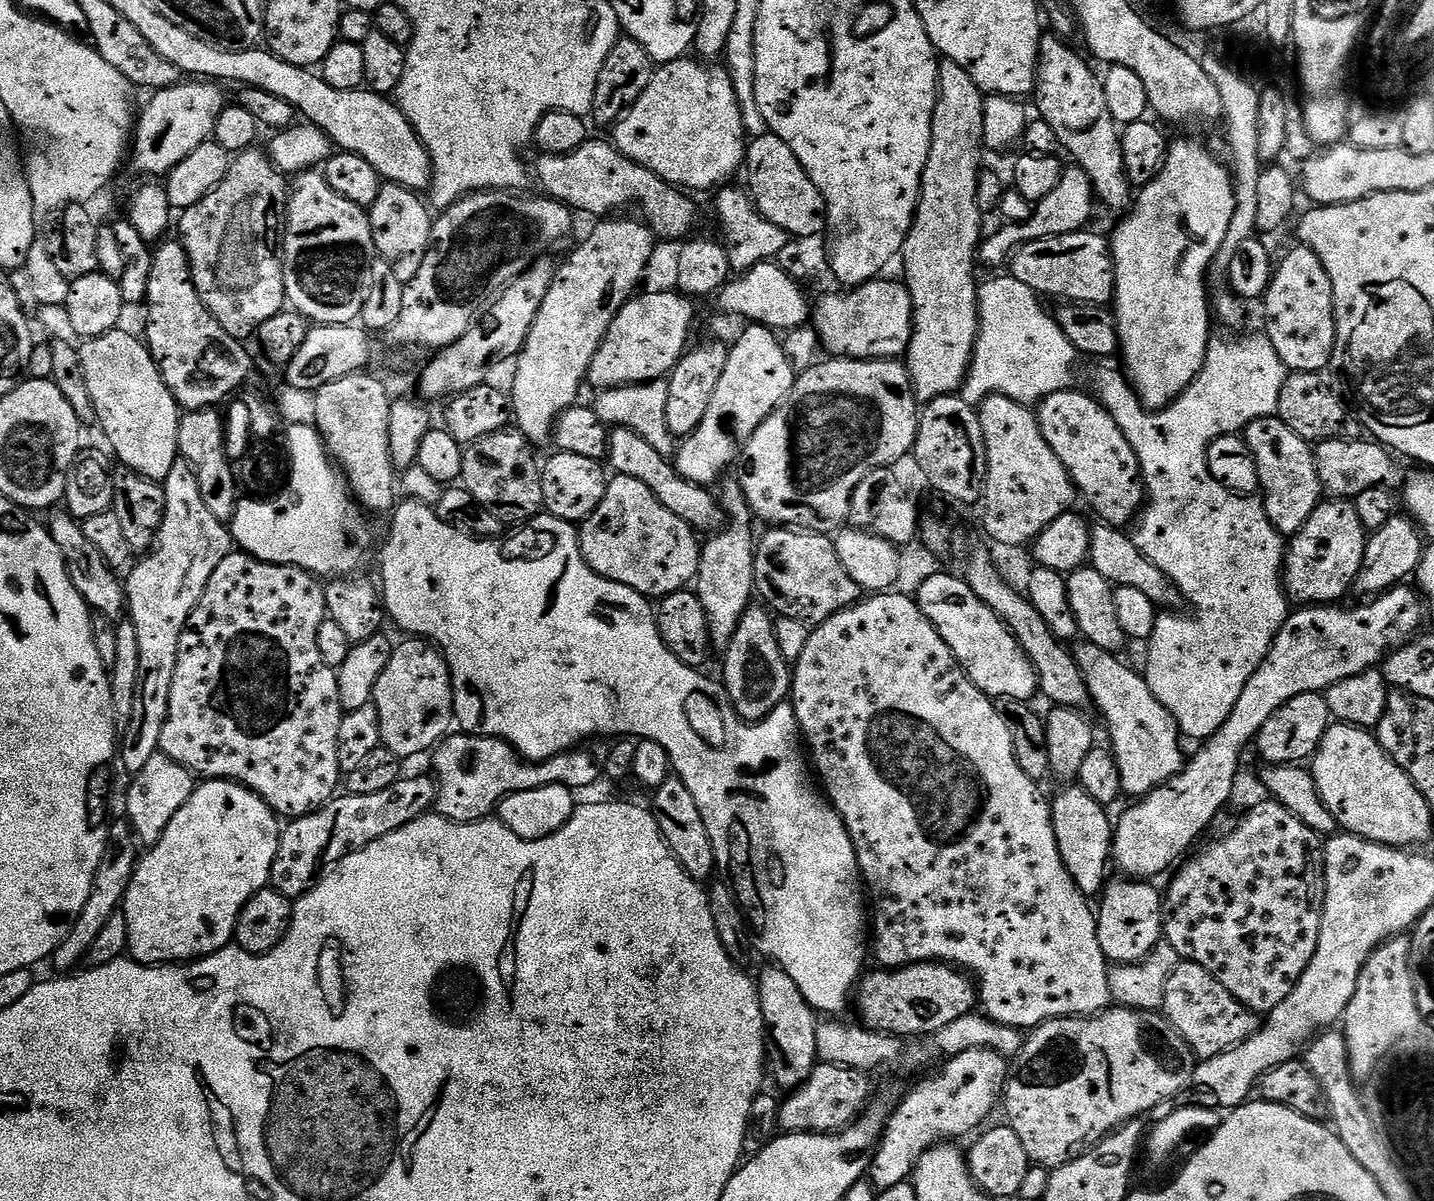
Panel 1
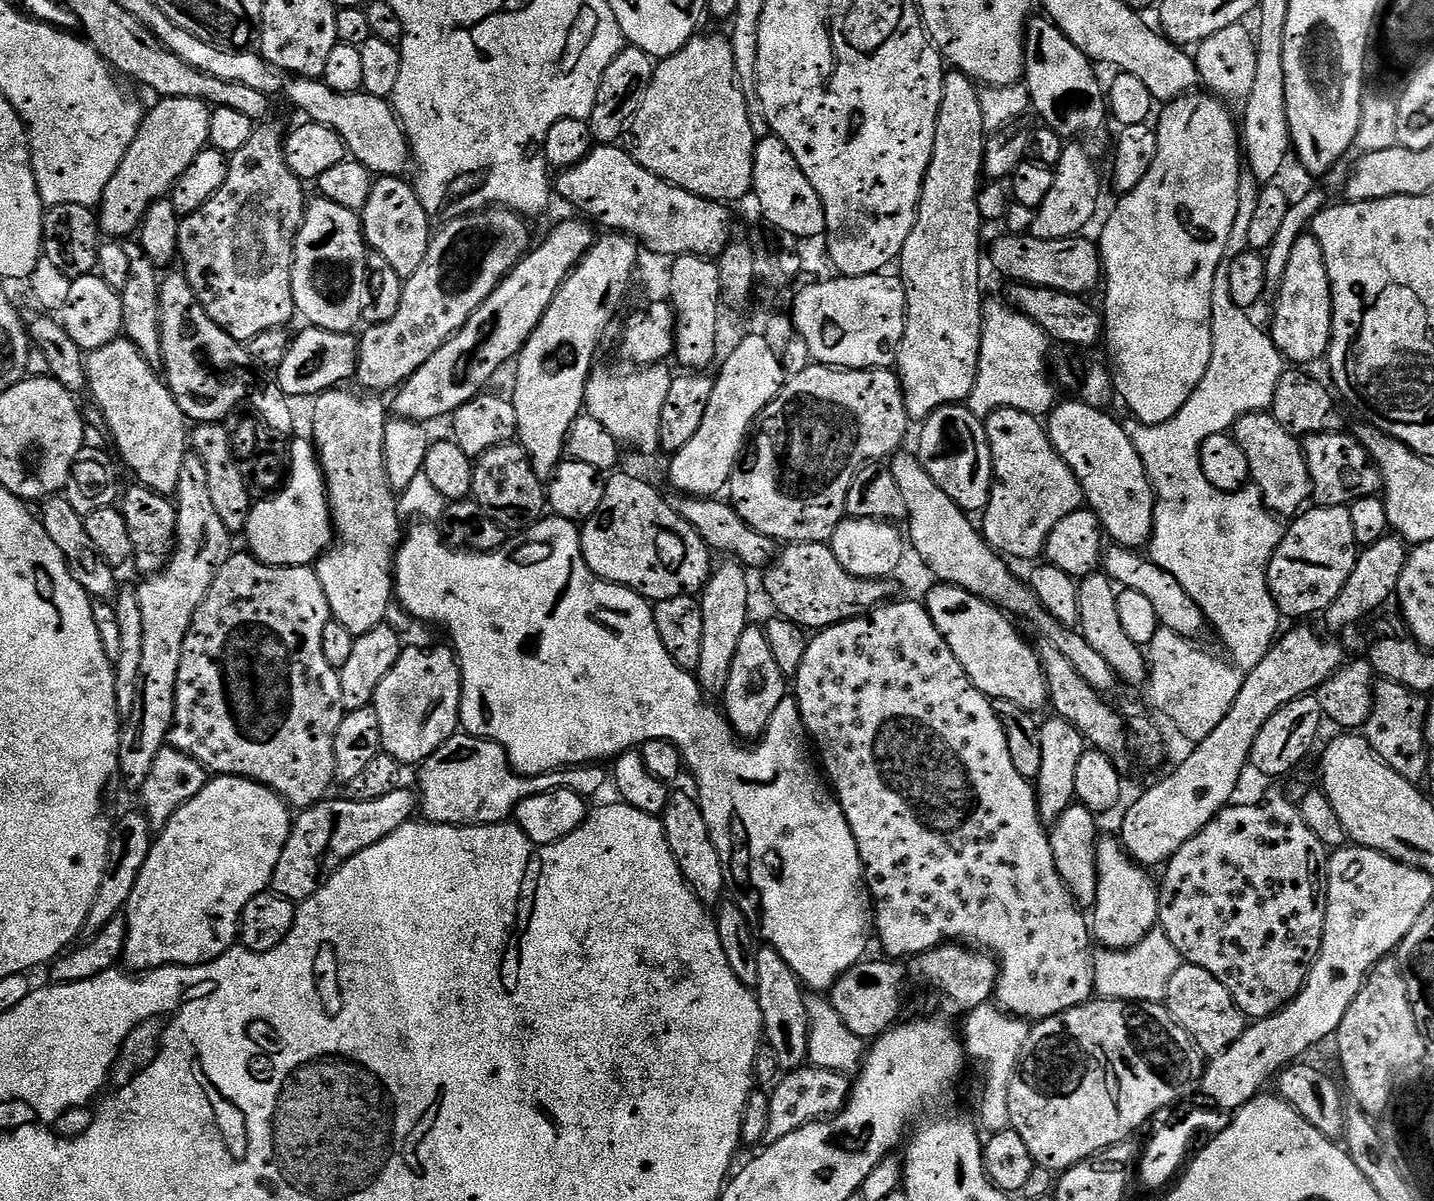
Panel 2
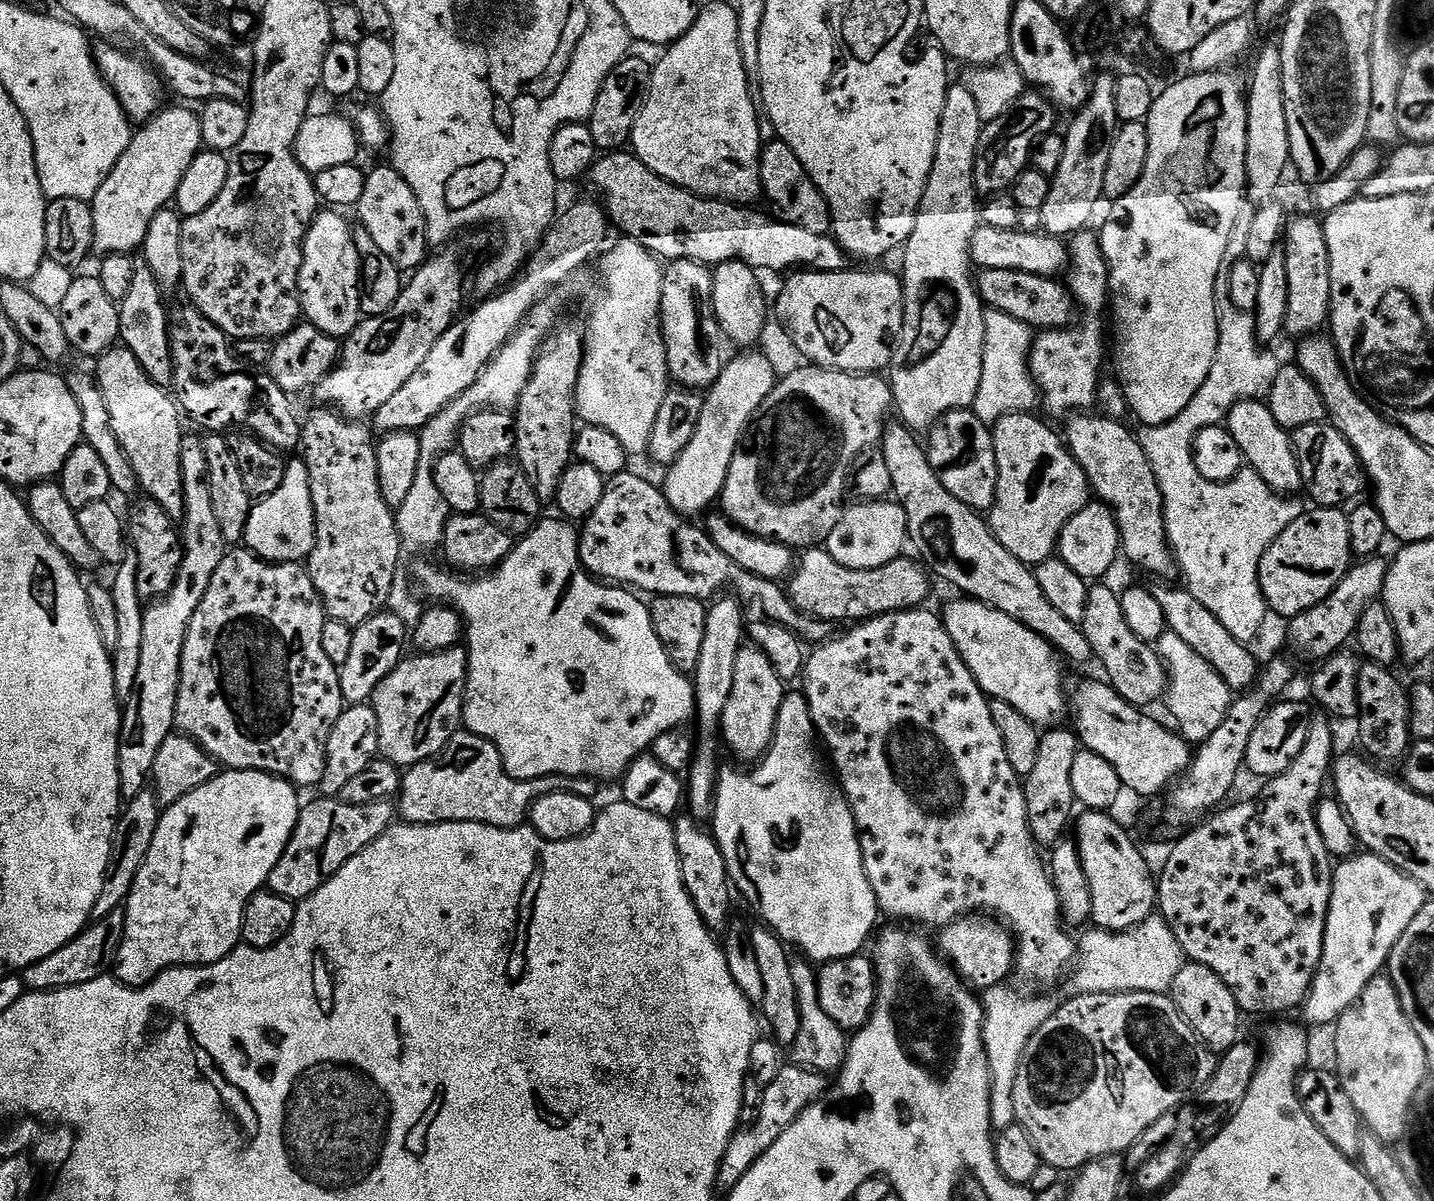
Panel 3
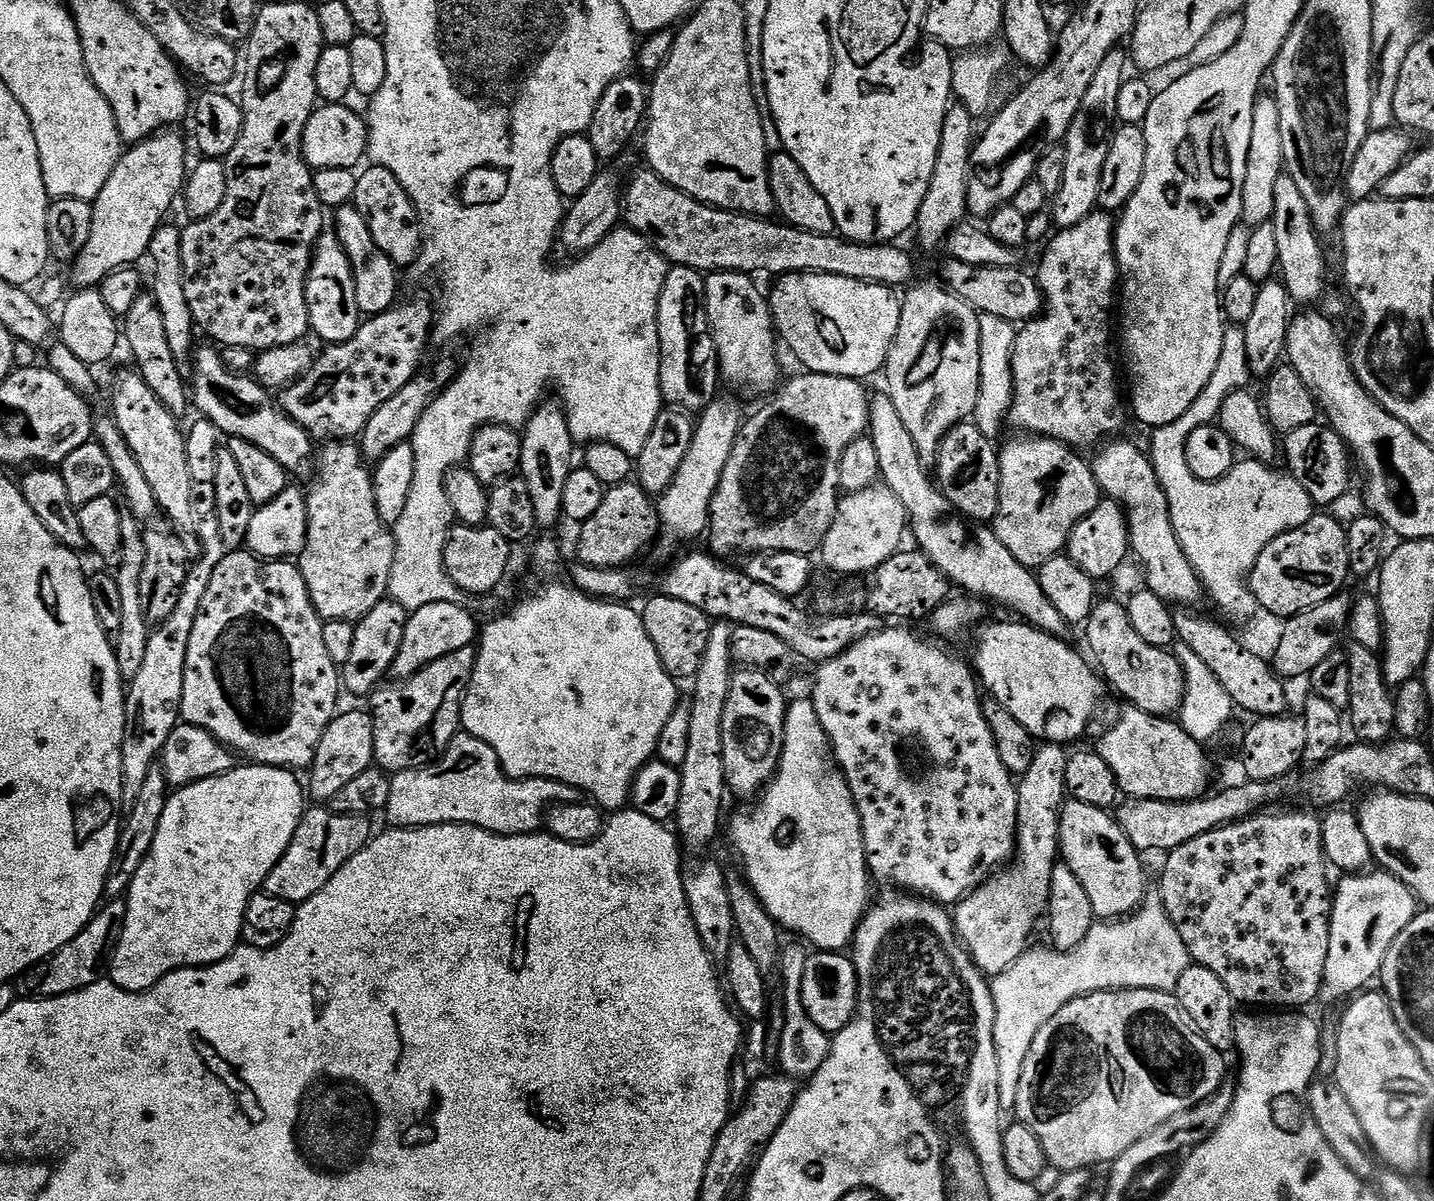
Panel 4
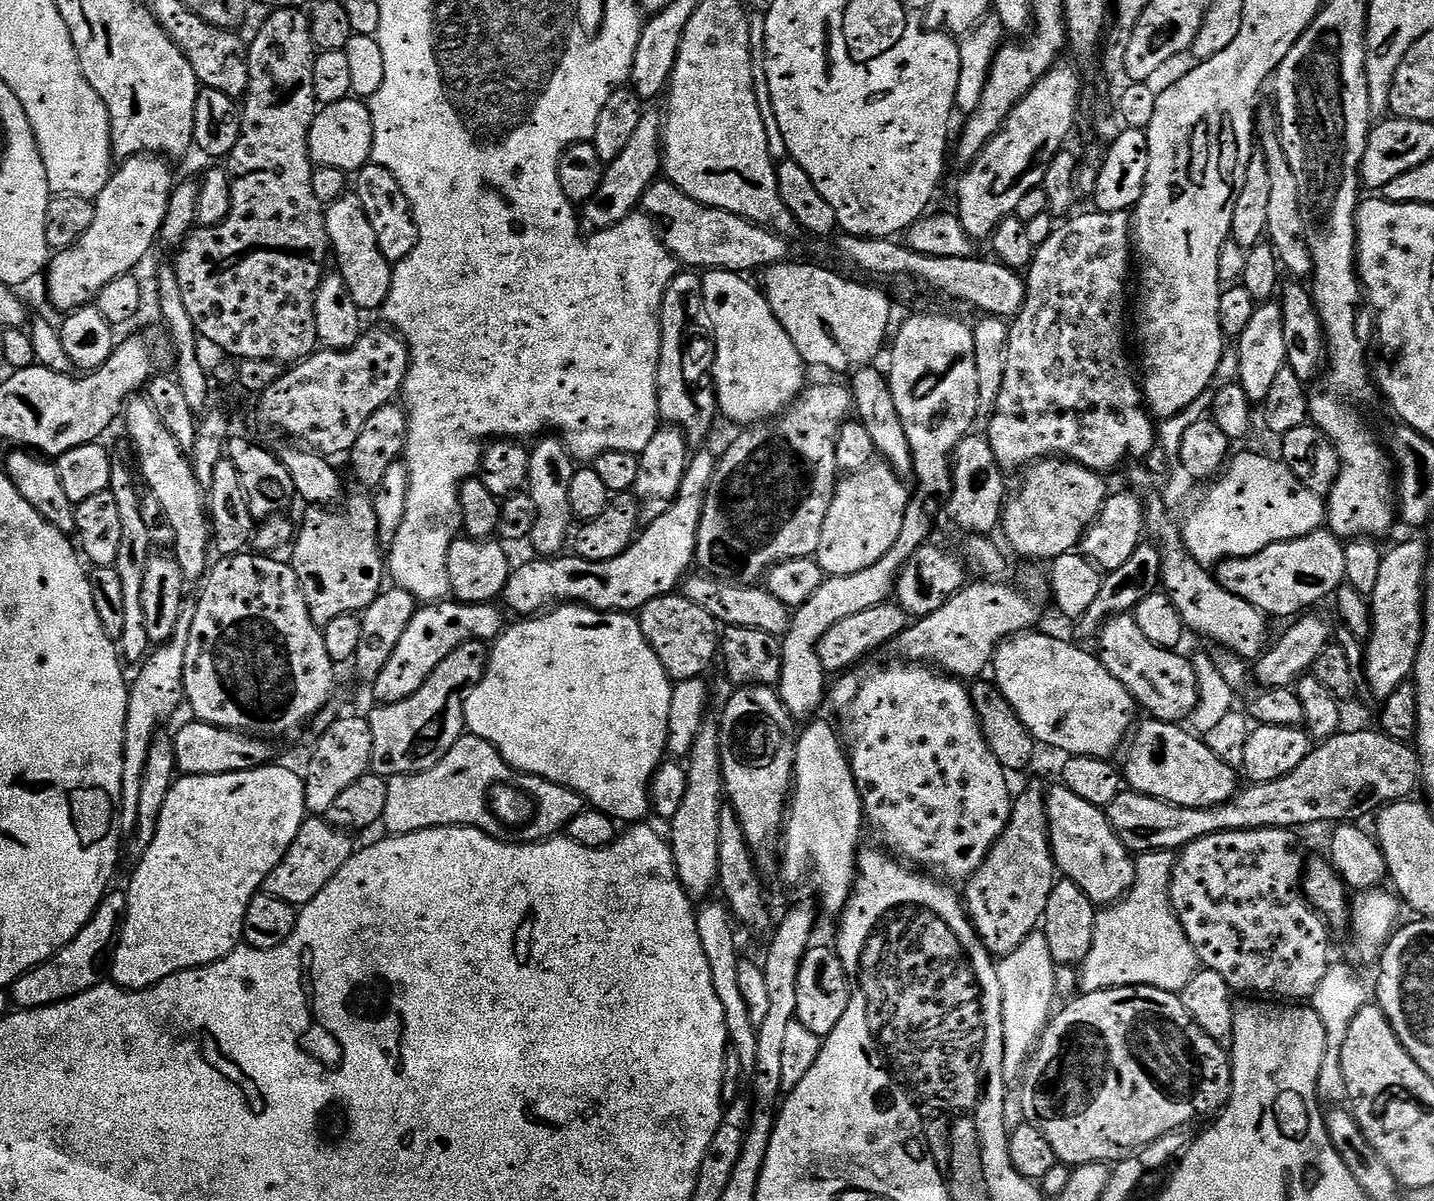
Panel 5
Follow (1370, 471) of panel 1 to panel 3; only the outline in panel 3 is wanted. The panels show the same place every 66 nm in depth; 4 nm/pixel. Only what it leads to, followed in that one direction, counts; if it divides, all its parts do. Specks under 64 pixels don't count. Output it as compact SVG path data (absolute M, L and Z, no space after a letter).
M1321 422L1311 424L1310 426L1302 426L1295 429L1291 433L1292 449L1298 460L1298 470L1302 474L1302 488L1312 499L1313 505L1322 508L1338 508L1347 505L1347 500L1355 501L1363 488L1366 488L1366 477L1364 469L1360 466L1360 460L1356 456L1356 452L1350 446L1350 442L1346 442L1346 438L1337 428L1330 422Z

